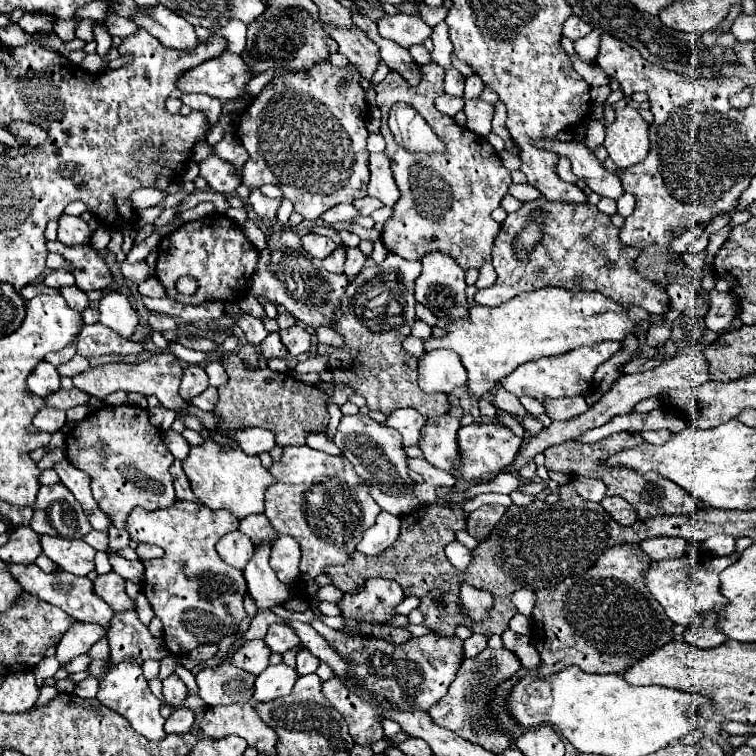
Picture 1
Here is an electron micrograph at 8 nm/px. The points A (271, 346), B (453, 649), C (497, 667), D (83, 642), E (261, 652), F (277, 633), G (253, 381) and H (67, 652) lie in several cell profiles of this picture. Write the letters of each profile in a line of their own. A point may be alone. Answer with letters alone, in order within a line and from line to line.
A
B
C
D H
E
F
G

